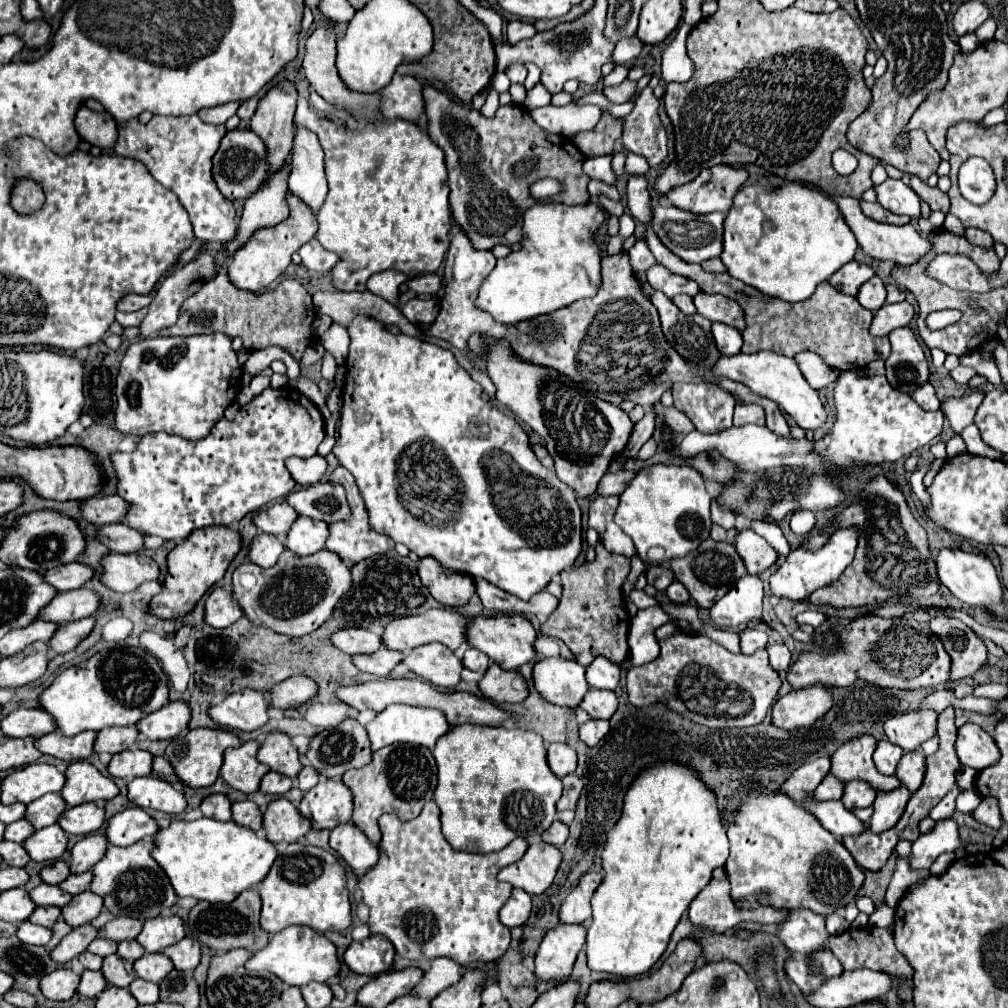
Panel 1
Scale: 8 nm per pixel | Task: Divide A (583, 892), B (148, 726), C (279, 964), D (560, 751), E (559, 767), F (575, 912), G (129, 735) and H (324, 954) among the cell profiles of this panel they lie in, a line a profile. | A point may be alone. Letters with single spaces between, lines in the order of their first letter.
A F
B
C H
D E
G

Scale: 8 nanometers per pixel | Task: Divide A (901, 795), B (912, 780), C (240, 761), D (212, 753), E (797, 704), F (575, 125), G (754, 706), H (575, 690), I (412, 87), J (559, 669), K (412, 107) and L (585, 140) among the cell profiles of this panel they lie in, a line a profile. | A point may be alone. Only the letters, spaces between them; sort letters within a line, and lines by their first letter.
A
B
C
D
E
F
G
H J
I K
L

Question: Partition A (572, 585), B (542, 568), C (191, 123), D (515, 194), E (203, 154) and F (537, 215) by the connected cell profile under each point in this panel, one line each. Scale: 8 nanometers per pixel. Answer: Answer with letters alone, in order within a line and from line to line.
A
B
C E
D
F

